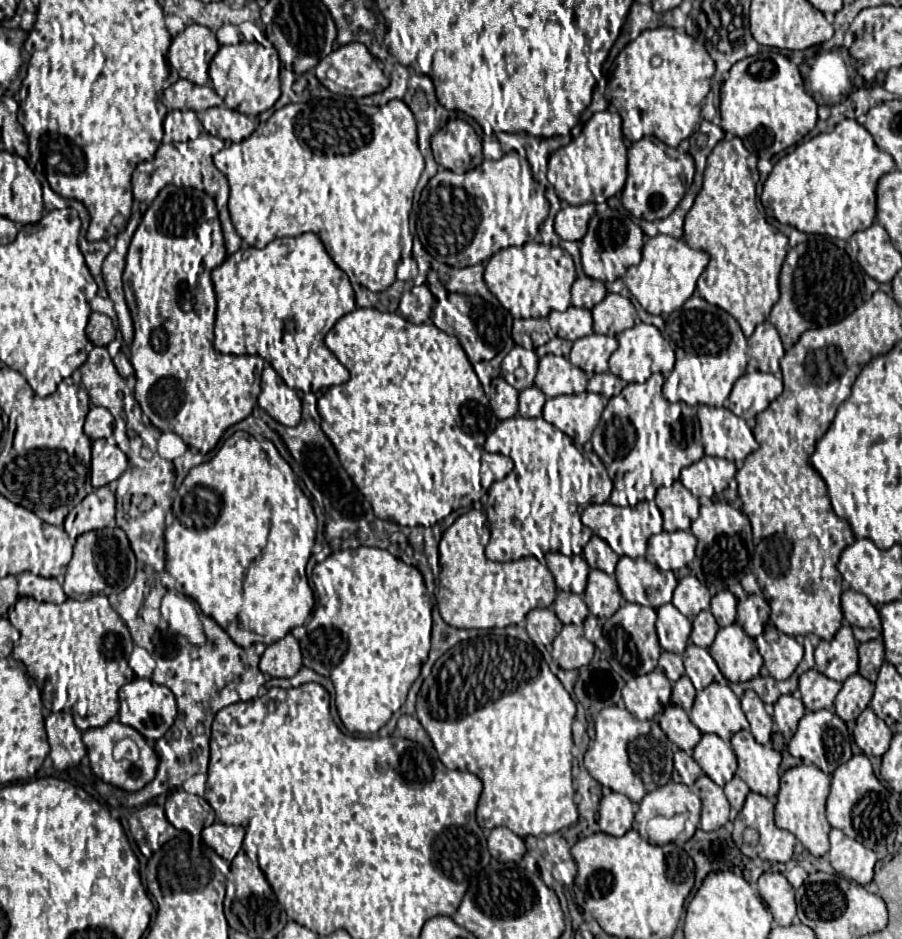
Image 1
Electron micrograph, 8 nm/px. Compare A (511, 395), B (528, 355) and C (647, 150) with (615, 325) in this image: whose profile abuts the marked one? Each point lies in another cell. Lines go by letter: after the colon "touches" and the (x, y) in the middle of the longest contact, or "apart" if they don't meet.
A: apart
B: apart
C: apart

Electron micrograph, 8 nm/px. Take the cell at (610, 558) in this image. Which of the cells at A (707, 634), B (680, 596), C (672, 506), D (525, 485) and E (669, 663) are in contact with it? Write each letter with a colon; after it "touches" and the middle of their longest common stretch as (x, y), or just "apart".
A: apart
B: apart
C: apart
D: touches (586, 544)
E: apart

